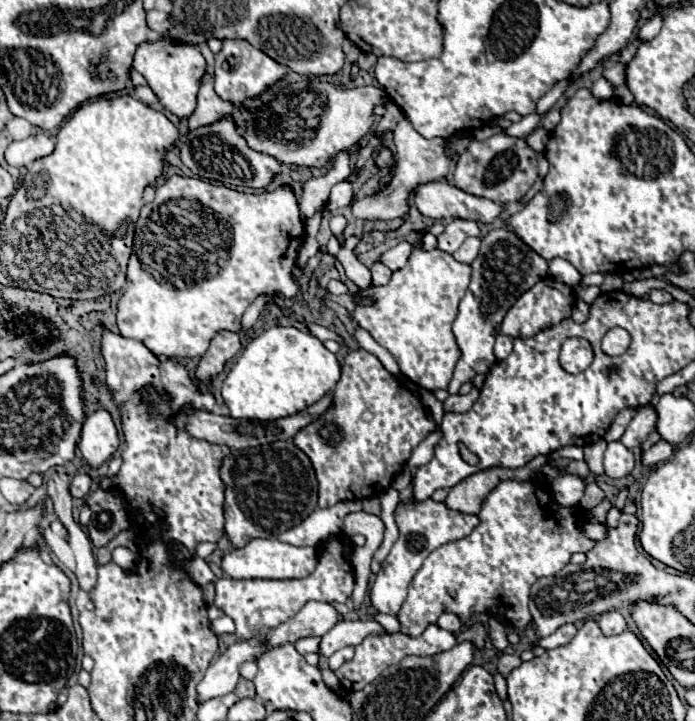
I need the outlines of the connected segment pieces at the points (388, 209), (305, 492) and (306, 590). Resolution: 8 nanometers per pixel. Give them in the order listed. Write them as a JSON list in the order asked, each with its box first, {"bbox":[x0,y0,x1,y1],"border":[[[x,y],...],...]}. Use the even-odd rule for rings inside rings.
[{"bbox":[352,118,450,220],"border":[[[404,118],[394,128],[394,144],[396,144],[396,160],[400,160],[400,166],[396,168],[396,174],[394,174],[390,186],[384,188],[382,192],[376,192],[372,196],[352,202],[352,214],[360,220],[394,220],[394,218],[406,216],[410,210],[412,192],[420,184],[442,180],[448,174],[448,168],[450,168],[450,158],[446,156],[448,138],[430,138],[428,140],[428,138],[420,136],[410,126],[410,122]]]},{"bbox":[220,442,318,546],"border":[[[272,442],[268,446],[246,448],[246,450],[232,450],[220,468],[222,482],[226,484],[226,504],[224,504],[224,518],[226,518],[226,534],[234,546],[246,546],[252,538],[276,538],[278,530],[286,532],[298,526],[308,514],[318,508],[318,482],[310,458],[292,442]]]},{"bbox":[216,536,354,640],"border":[[[330,536],[320,542],[320,556],[316,570],[306,578],[290,578],[290,580],[234,580],[220,578],[216,582],[218,596],[216,608],[220,608],[226,616],[230,616],[236,624],[236,636],[240,640],[250,640],[254,634],[262,634],[268,628],[276,628],[278,624],[290,620],[306,602],[346,602],[354,590],[354,568],[350,564],[350,542],[342,536]]]}]

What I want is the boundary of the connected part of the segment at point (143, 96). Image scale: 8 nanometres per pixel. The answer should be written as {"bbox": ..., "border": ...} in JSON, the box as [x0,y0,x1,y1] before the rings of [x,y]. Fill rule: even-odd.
{"bbox":[134,86,158,106],"border":[[[136,86],[134,88],[134,96],[140,98],[142,102],[146,102],[148,106],[156,106],[156,102],[158,102],[158,98],[154,96],[154,92],[148,86]]]}

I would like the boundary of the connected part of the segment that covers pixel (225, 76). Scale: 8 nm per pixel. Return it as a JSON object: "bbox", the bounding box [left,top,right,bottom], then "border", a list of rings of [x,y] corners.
{"bbox":[214,40,288,106],"border":[[[224,40],[222,50],[214,58],[216,58],[214,90],[222,100],[234,102],[236,106],[242,106],[242,102],[246,102],[248,98],[264,94],[272,84],[282,80],[288,72],[286,66],[278,64],[276,60],[272,60],[270,56],[266,56],[262,50],[254,48],[246,40]]]}

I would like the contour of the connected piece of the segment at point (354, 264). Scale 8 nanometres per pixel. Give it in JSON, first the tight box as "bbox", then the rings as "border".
{"bbox":[330,236,372,288],"border":[[[352,236],[346,239],[346,246],[340,248],[338,242],[332,238],[330,252],[342,262],[348,280],[352,280],[358,288],[366,288],[366,286],[372,284],[372,278],[370,278],[370,270],[360,262],[354,252],[358,242],[359,239],[356,236]]]}

